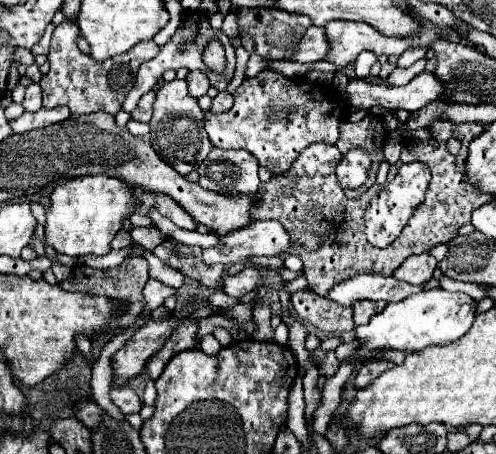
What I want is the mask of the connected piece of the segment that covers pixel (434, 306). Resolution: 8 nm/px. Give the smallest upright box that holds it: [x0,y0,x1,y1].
[356,289,476,351]

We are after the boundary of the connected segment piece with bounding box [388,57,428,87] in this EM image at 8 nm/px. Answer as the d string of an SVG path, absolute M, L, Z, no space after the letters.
M424 57L424 59L418 59L416 63L412 63L408 69L394 69L394 71L390 73L390 77L388 77L388 83L390 83L390 85L396 85L396 87L410 83L410 79L414 79L418 73L424 71L426 63L428 63L428 59Z

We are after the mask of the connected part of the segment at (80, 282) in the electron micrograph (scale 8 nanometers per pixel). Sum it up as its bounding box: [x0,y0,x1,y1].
[60,257,150,329]

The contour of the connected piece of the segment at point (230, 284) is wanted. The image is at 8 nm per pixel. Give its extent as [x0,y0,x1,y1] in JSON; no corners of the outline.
[220,267,262,297]

